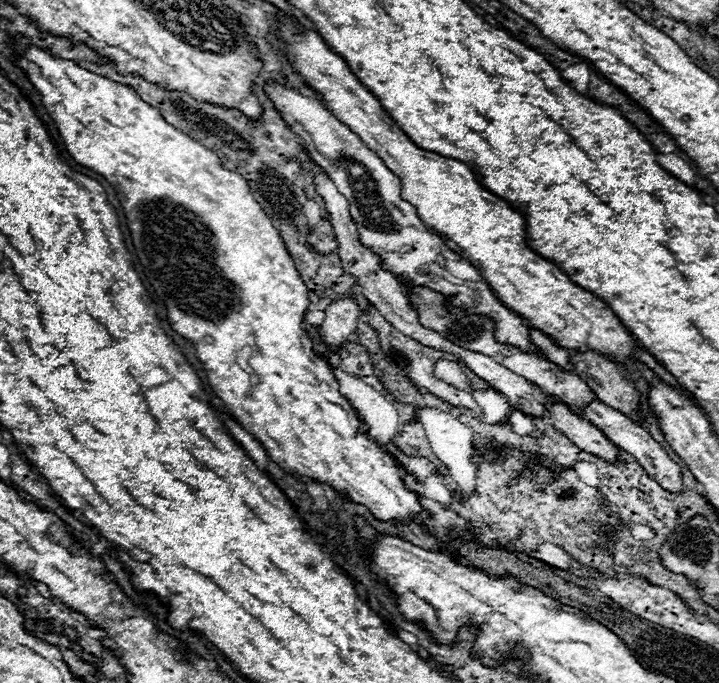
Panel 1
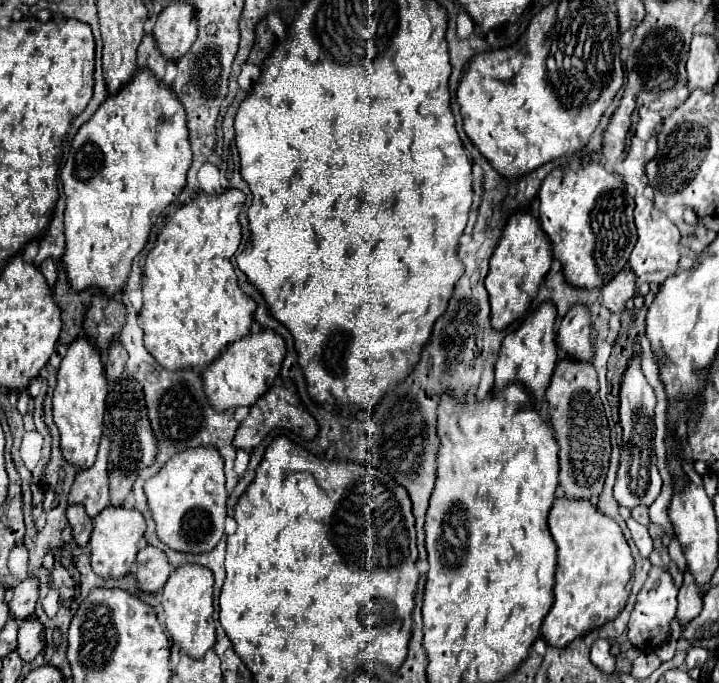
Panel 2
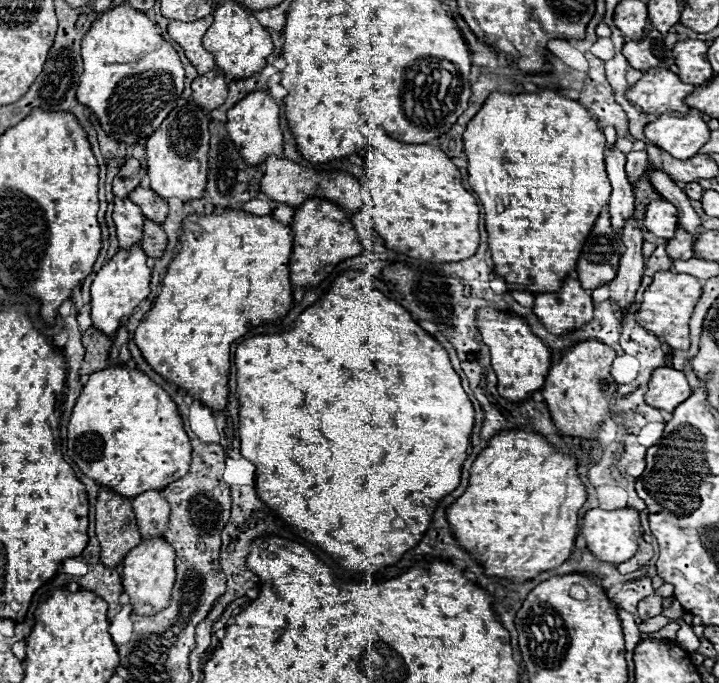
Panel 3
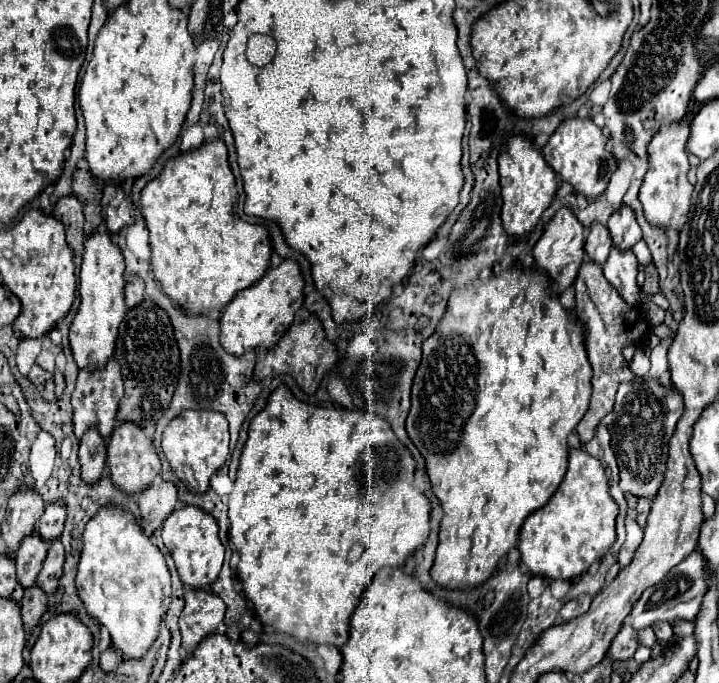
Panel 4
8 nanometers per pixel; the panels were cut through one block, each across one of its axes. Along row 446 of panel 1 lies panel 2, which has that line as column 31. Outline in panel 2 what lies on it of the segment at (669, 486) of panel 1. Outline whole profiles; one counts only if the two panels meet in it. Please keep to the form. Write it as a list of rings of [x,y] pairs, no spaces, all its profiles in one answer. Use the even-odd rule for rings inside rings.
[[[30,618],[24,620],[20,624],[18,630],[18,654],[24,662],[32,662],[44,648],[44,632],[42,632],[42,624],[38,624],[38,620]]]

